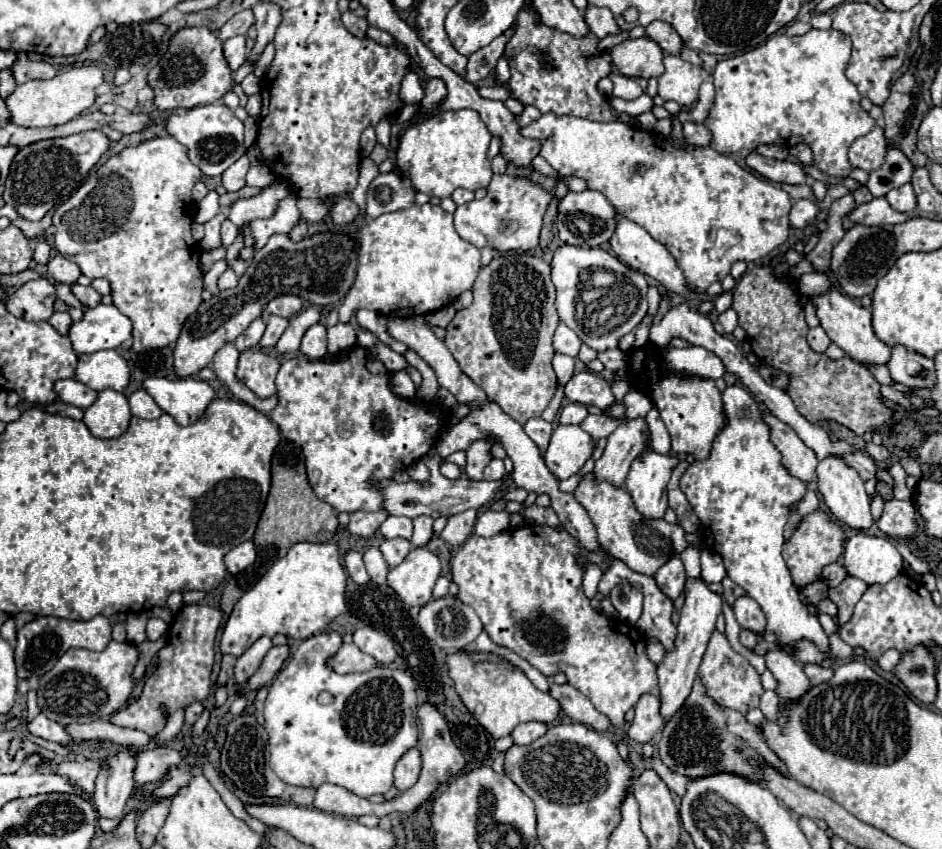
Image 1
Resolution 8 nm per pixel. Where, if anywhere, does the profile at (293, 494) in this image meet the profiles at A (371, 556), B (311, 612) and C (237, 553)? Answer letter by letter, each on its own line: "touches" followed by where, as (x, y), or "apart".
A: apart
B: touches (298, 543)
C: touches (255, 549)

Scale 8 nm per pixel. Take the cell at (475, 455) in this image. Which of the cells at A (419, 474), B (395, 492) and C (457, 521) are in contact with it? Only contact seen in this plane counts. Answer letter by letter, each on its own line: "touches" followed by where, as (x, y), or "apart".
A: apart
B: touches (472, 479)
C: apart

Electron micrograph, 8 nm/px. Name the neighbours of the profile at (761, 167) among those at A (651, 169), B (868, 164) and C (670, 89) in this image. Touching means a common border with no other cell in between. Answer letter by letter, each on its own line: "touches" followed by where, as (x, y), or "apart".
A: touches (769, 180)
B: apart
C: apart

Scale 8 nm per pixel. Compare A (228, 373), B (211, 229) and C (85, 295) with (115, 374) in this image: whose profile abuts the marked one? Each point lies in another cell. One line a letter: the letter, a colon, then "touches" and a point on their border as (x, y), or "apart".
A: apart
B: apart
C: apart

